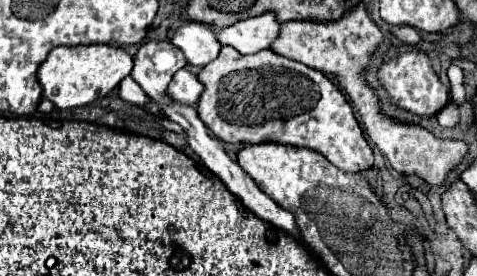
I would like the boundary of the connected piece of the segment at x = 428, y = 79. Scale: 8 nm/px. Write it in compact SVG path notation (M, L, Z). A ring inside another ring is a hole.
M408 51L404 55L400 55L398 59L392 59L390 63L380 67L378 75L380 75L384 89L390 93L392 101L398 103L398 107L404 107L412 113L430 117L430 115L436 115L448 101L446 87L440 83L438 75L434 73L434 69L430 65L430 59L422 51Z

